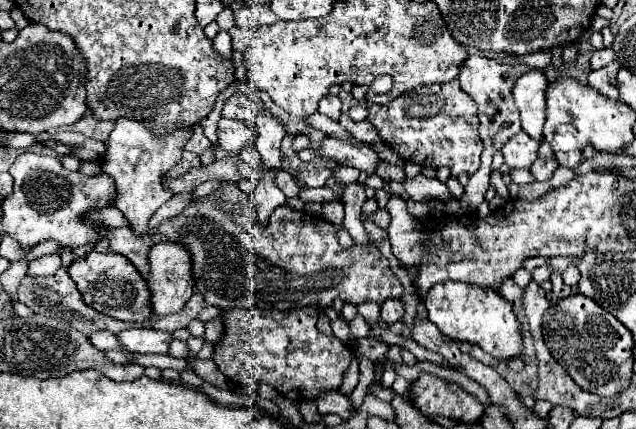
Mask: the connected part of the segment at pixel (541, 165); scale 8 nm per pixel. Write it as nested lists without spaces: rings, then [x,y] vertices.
[[[537,159],[533,163],[533,167],[531,167],[531,175],[535,177],[535,181],[547,181],[557,167],[559,167],[559,163],[555,159],[547,159],[547,161],[545,159]]]

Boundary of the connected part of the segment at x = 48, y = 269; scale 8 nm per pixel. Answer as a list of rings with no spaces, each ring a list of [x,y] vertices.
[[[45,255],[29,263],[29,277],[45,277],[45,275],[55,275],[55,271],[61,267],[61,259],[57,255]]]

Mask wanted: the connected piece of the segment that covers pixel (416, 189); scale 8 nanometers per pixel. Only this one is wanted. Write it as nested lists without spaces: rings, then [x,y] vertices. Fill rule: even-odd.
[[[417,175],[415,179],[405,179],[403,181],[403,187],[405,191],[409,193],[409,197],[413,201],[431,201],[431,199],[439,199],[443,203],[449,203],[453,201],[453,195],[451,191],[447,189],[447,185],[443,181],[439,181],[437,177],[429,179],[425,175]]]

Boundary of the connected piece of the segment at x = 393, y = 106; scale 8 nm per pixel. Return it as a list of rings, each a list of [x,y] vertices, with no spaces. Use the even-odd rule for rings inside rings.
[[[457,79],[449,83],[435,83],[423,87],[419,93],[405,93],[389,105],[369,103],[369,121],[377,127],[383,141],[401,155],[405,161],[419,163],[421,167],[449,167],[451,175],[475,173],[479,169],[479,155],[483,143],[479,139],[479,119],[473,99],[461,91]]]

